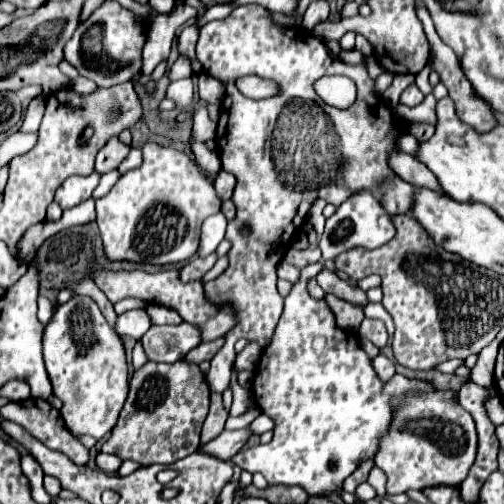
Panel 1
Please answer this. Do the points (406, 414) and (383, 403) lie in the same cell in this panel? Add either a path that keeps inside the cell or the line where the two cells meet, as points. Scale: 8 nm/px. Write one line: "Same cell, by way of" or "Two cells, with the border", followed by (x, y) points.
Two cells, with the border (386, 435), (394, 418), (394, 399), (398, 399), (398, 397), (404, 396), (406, 393), (424, 393)

